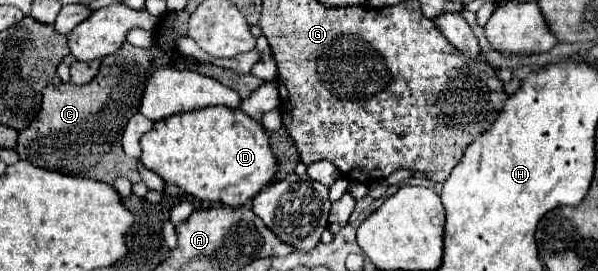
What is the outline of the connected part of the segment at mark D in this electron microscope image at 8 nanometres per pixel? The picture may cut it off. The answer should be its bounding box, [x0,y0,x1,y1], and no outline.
[142,106,278,208]

